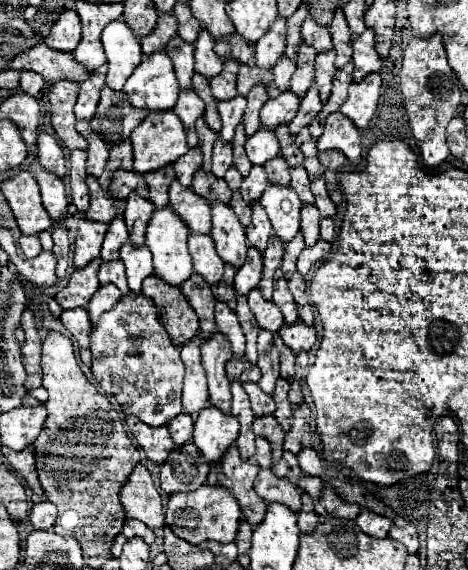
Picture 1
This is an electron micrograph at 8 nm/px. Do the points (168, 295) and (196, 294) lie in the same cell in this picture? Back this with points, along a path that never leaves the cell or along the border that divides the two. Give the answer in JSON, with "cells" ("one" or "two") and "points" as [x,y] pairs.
{"cells":"two","points":[[181,287],[183,294],[191,303],[199,319],[200,328],[197,338]]}

